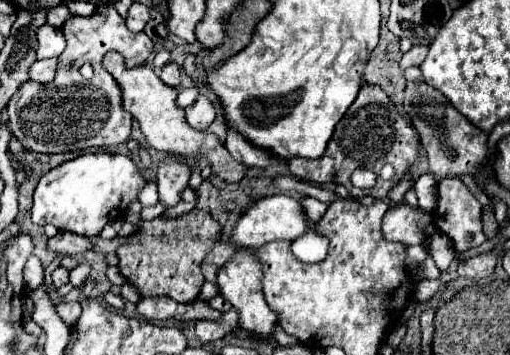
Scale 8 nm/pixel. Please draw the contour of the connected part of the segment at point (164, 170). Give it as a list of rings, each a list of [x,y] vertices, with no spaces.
[[[163,159],[157,169],[157,185],[159,185],[159,199],[173,207],[181,201],[181,191],[187,187],[187,179],[191,175],[191,169],[187,163],[181,163],[177,159]]]

